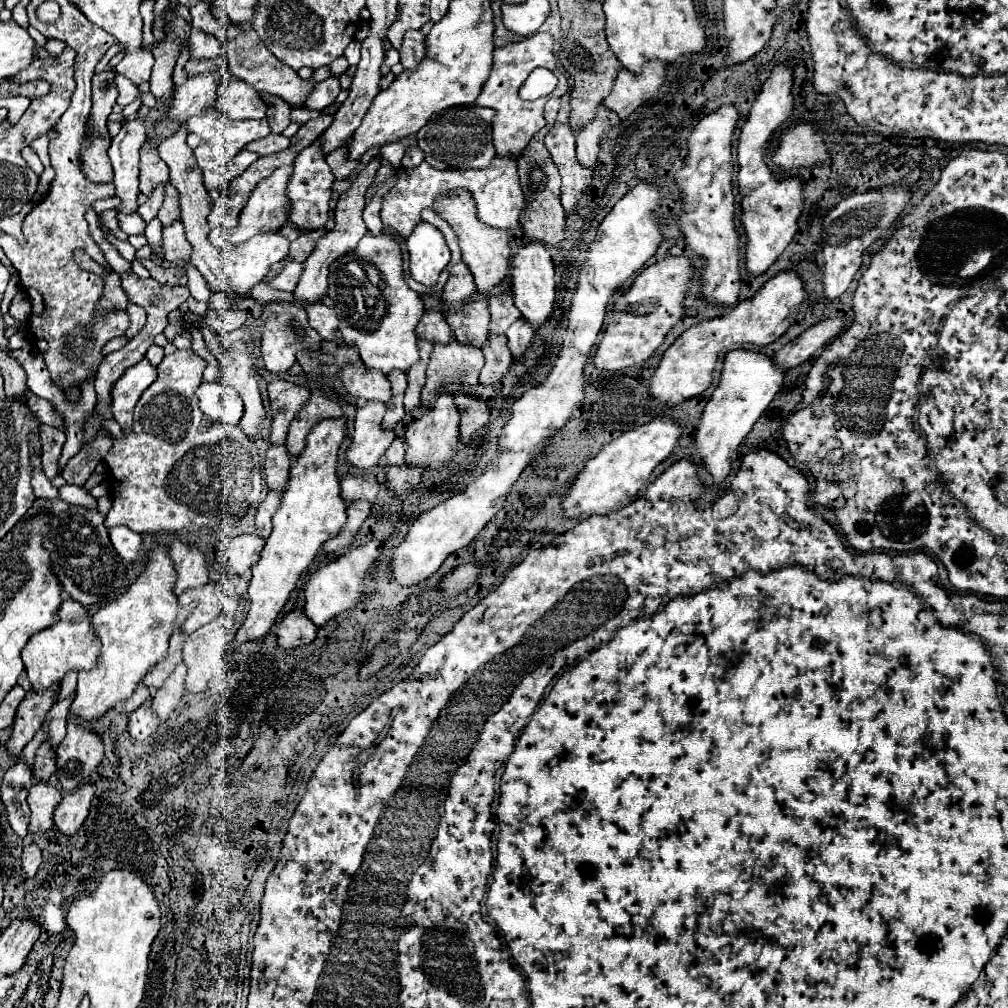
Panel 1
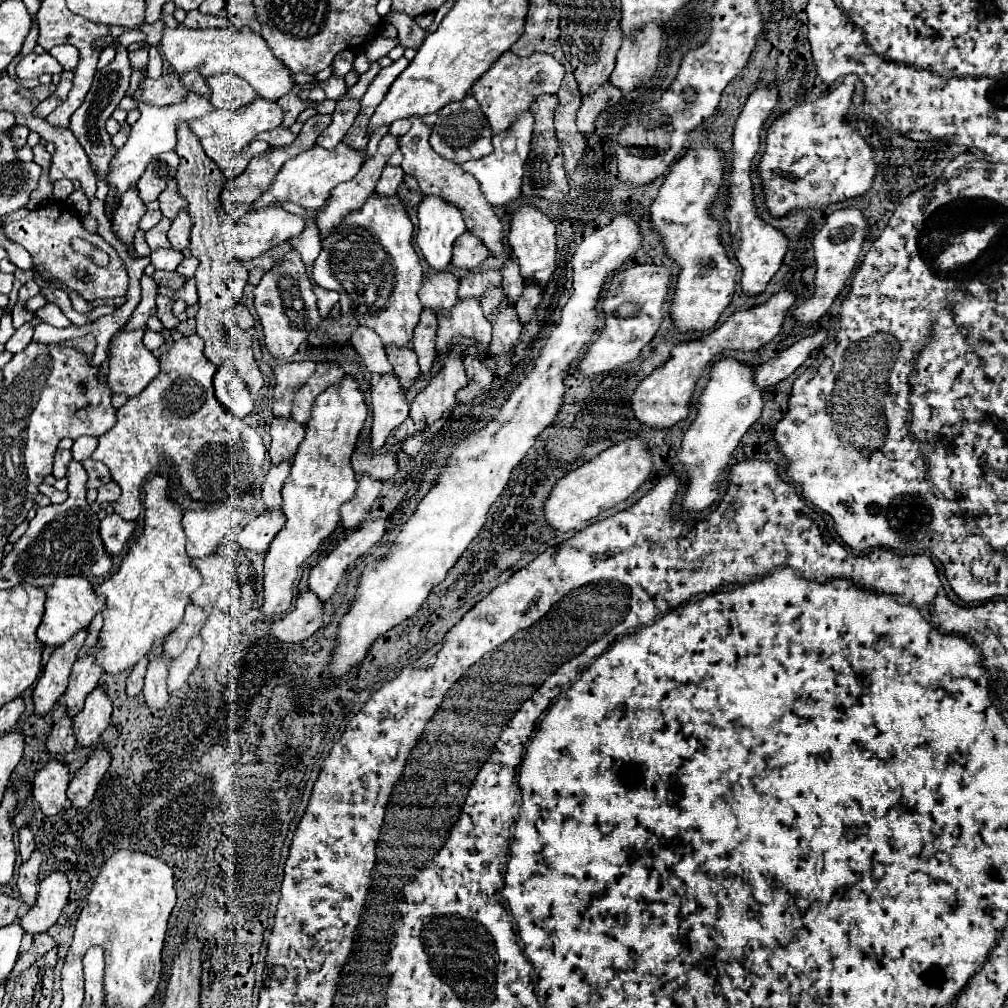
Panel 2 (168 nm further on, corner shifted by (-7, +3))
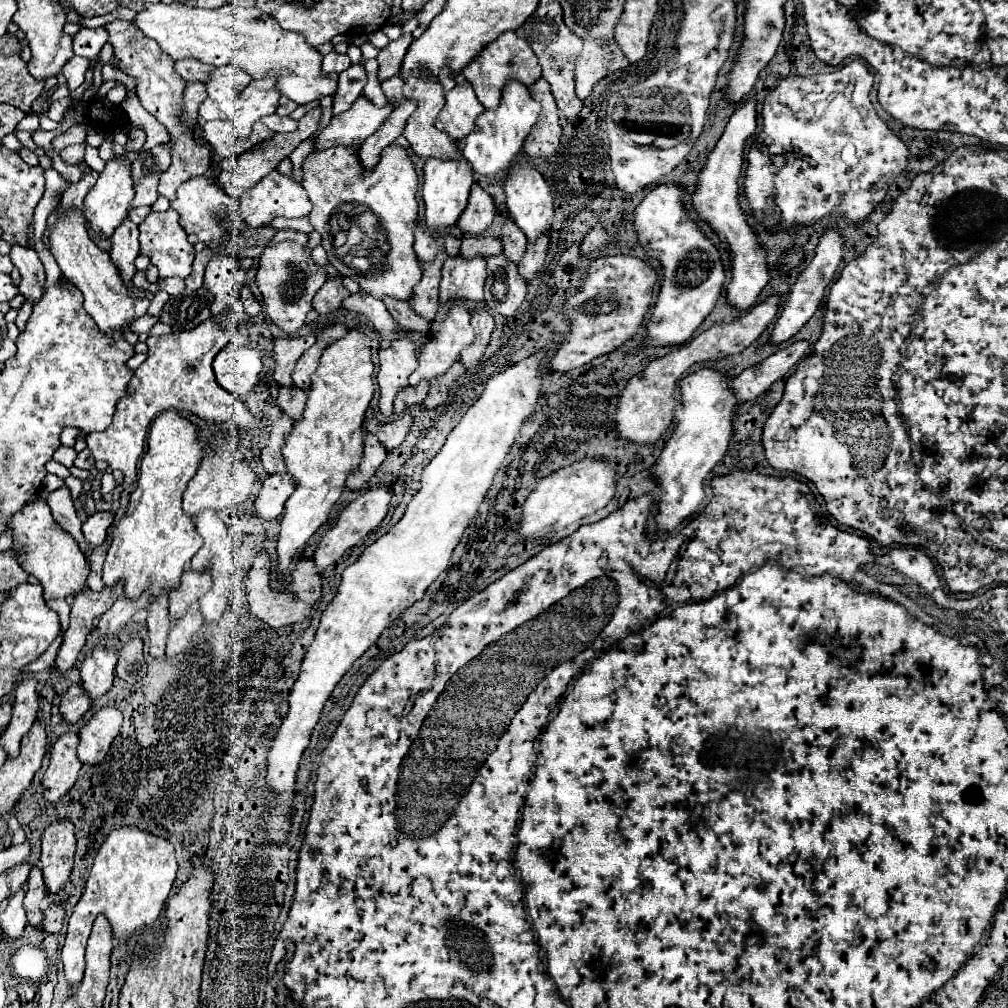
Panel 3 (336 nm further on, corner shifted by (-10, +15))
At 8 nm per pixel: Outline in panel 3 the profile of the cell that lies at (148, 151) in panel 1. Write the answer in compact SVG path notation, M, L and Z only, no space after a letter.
M158 144L152 150L140 152L138 158L132 162L134 174L134 188L136 196L132 206L152 206L158 198L158 178L170 166L170 146Z

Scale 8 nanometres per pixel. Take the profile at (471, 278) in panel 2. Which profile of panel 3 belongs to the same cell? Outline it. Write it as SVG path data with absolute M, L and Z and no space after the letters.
M464 238L462 240L462 250L460 250L460 256L464 260L470 260L474 256L496 256L502 252L502 244L498 238Z

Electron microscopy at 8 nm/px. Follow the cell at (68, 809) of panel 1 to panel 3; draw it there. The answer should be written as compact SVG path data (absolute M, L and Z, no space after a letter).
M116 708L98 710L90 722L80 730L78 758L82 764L94 766L104 760L112 740L118 736L122 726L122 714Z

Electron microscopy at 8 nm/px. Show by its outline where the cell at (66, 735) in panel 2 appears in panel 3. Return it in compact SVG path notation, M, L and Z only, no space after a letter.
M74 684L74 686L70 686L68 692L62 696L60 714L62 714L62 720L64 720L64 722L76 724L90 708L92 708L90 698L86 696L86 692L82 690L80 684Z

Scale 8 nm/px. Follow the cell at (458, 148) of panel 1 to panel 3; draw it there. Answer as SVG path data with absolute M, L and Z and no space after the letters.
M458 82L448 94L446 104L436 118L436 128L446 132L452 140L462 142L476 128L476 118L484 112L470 82Z

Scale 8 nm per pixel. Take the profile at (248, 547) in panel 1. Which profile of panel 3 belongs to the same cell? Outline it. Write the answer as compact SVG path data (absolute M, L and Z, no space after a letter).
M288 474L268 476L262 484L262 490L254 502L256 514L264 520L276 520L284 512L284 504L294 492L294 482Z

